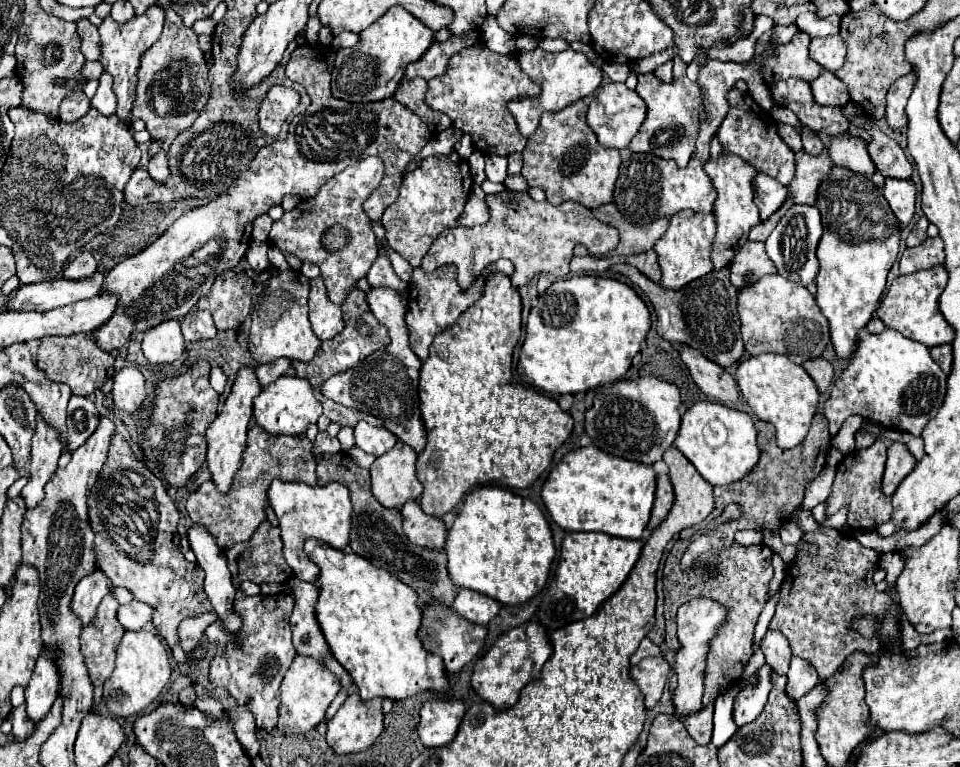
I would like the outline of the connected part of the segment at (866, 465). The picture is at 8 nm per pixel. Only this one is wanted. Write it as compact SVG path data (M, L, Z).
M877 440L873 446L865 450L853 450L851 454L847 454L837 466L833 492L831 498L827 500L827 516L835 514L841 506L849 506L849 528L853 530L869 530L887 522L893 512L893 506L891 498L881 492L885 458L887 458L887 446L881 440Z

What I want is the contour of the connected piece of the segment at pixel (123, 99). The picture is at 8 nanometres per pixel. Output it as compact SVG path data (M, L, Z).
M151 6L143 16L133 16L127 24L117 24L113 18L105 18L99 26L101 36L101 56L99 62L103 70L113 76L113 92L117 96L117 112L115 116L125 126L131 126L131 108L133 108L133 94L137 86L137 66L141 54L161 36L163 32L163 10L159 6Z

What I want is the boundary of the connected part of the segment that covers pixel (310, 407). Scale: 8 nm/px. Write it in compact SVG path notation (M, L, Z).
M281 376L269 386L261 390L261 394L253 402L253 416L259 426L263 426L269 434L303 434L309 424L315 424L321 416L321 404L315 400L313 388L309 380L299 376Z

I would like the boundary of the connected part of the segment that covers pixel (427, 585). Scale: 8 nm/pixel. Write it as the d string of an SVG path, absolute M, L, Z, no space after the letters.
M337 452L335 456L333 454L317 456L317 484L327 484L331 480L345 484L349 488L349 496L353 502L353 524L351 524L351 532L349 532L349 548L355 554L367 558L371 564L395 574L401 582L411 586L423 602L437 598L441 602L445 602L447 606L451 606L459 588L449 578L445 552L443 550L435 552L429 548L413 546L405 538L403 528L401 528L399 510L389 510L373 498L369 470L359 468L353 460L347 458L345 452Z

